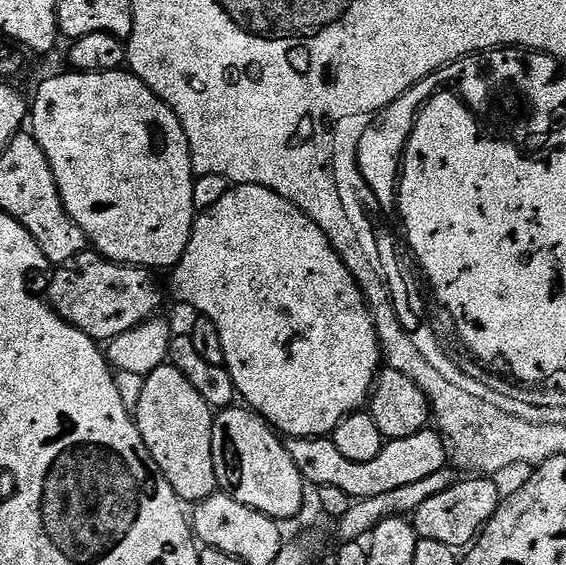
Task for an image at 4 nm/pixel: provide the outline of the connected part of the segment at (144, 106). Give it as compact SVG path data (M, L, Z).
M69 70L68 75L56 75L48 79L30 99L30 134L38 141L42 153L46 153L46 161L50 161L50 169L54 173L54 181L58 185L58 193L62 197L62 205L66 213L82 229L89 244L99 251L105 259L113 263L127 263L130 267L146 267L171 269L182 257L186 245L190 241L192 224L197 217L194 205L194 185L196 180L192 173L192 154L186 133L178 121L178 117L169 109L153 91L150 90L131 70L99 71L98 73L82 73Z

